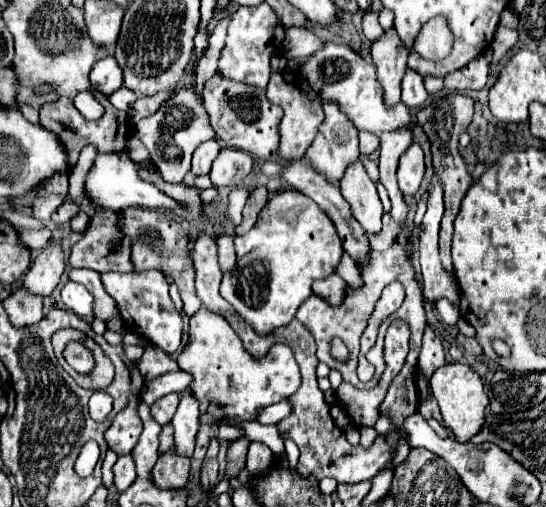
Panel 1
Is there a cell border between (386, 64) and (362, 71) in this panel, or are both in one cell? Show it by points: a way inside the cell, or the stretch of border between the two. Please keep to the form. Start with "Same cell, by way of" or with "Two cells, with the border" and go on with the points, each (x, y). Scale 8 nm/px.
Two cells, with the border (374, 63), (377, 69), (377, 76), (379, 82), (382, 86), (382, 91), (384, 91), (384, 101), (388, 105), (395, 105), (397, 102), (401, 101)

